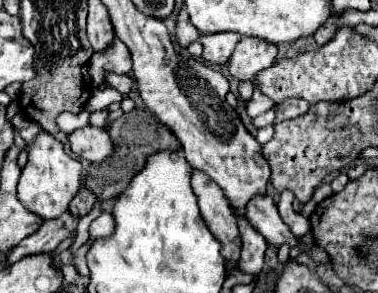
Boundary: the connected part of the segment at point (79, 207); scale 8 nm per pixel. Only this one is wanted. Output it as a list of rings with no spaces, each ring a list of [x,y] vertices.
[[[81,186],[79,194],[71,200],[71,210],[76,216],[81,218],[91,211],[93,204],[95,204],[95,194],[89,188]]]

